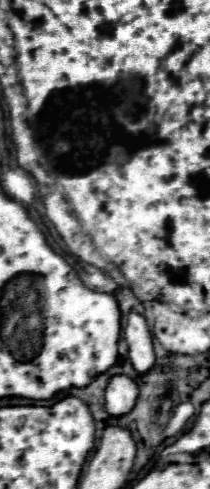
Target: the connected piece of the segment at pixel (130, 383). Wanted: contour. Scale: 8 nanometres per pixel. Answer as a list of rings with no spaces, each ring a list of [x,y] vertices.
[[[124,374],[110,376],[104,400],[106,400],[106,410],[112,416],[122,416],[130,412],[136,404],[136,398],[138,398],[138,386],[130,376]]]

